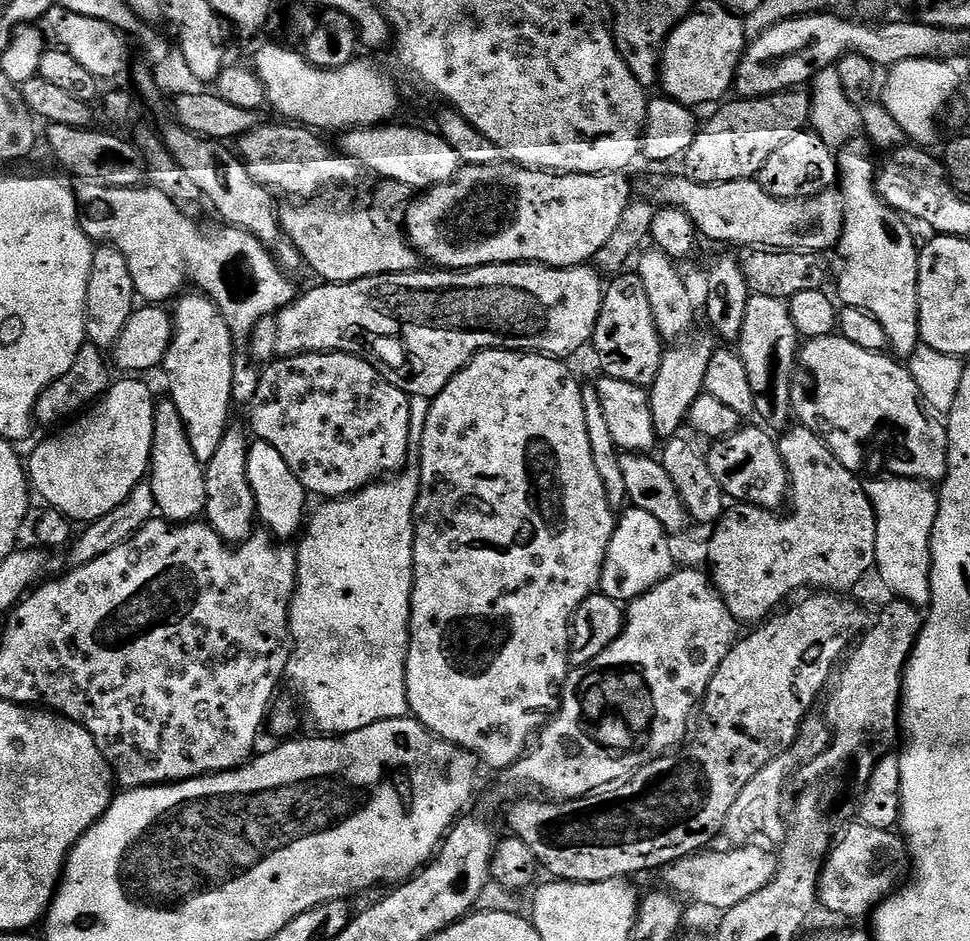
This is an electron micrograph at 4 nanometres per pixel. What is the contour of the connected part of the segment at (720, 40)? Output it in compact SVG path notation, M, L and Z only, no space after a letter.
M718 2L699 8L700 5L676 25L660 53L658 84L664 87L663 95L687 106L723 101L733 91L736 68L749 45L744 21L737 13Z

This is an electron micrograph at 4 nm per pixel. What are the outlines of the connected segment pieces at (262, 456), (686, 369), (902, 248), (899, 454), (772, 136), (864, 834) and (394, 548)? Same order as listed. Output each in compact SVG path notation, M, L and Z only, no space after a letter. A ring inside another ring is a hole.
M253 439L248 446L248 481L256 499L256 511L259 519L264 519L264 524L269 533L277 541L288 542L301 531L304 520L304 503L310 500L309 493L304 491L302 482L286 466L282 454L274 450L265 440ZM301 523L301 524L300 524ZM297 531L297 532L296 532ZM296 532L296 533L295 533Z
M708 338L691 340L679 341L661 355L658 374L648 388L648 401L656 435L664 440L675 437L679 433L677 431L687 421L693 402L703 393L706 369L714 351L714 343L712 344Z
M855 138L839 149L836 157L838 169L838 191L844 197L844 225L840 235L840 277L836 288L840 291L838 300L845 308L857 308L870 314L882 326L888 339L888 348L897 357L907 358L922 343L922 321L920 319L920 248L908 229L909 221L901 213L895 212L889 204L884 203L876 191L877 165L872 165L874 148L867 139Z
M833 334L813 340L805 339L798 357L798 368L798 386L792 389L792 412L803 427L809 428L824 441L834 458L846 466L846 470L859 473L872 440L880 440L881 446L889 452L891 475L925 482L943 481L948 473L947 427L941 421L939 424L936 421L939 419L930 414L914 378L899 359L884 352L862 350L862 346L854 346L854 342L844 336Z
M804 90L777 92L775 96L759 96L756 100L732 98L721 103L715 109L717 112L705 124L703 121L699 125L693 142L682 153L683 171L688 179L699 184L738 182L759 177L766 158L770 158L782 142L809 127L811 104L811 95Z
M853 822L846 828L843 829L844 837L841 840L839 837L833 843L828 858L824 861L824 868L820 871L818 900L821 905L836 904L832 908L836 916L867 917L870 906L875 906L885 896L892 895L905 879L910 868L908 849L895 831L874 830L874 826L859 822Z
M414 396L410 399L410 442L408 443L408 462L403 470L381 478L374 484L359 488L350 496L341 496L327 501L329 512L313 528L305 527L296 548L296 593L292 595L292 607L288 610L288 626L292 642L292 658L288 661L287 683L296 687L300 695L299 703L303 711L320 727L319 731L334 736L344 736L374 722L397 720L409 715L408 691L406 690L406 658L408 657L408 623L412 617L412 567L414 566L414 506L420 493L420 443L422 430L426 430L426 414L430 414L431 399Z

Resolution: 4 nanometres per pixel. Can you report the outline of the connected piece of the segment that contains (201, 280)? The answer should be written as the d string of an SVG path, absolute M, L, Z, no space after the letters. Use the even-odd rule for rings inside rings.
M81 180L75 185L74 193L82 230L86 230L86 234L97 245L117 248L120 251L120 260L128 267L128 276L132 279L129 280L131 287L135 288L141 301L151 302L156 306L163 305L163 300L171 301L179 297L185 291L184 283L192 279L197 284L193 285L218 306L226 326L230 326L233 341L241 342L240 340L246 339L248 335L251 337L265 321L275 317L277 312L292 303L298 295L298 289L292 285L293 277L280 267L277 260L266 250L266 246L262 246L258 238L254 238L254 234L231 226L207 228L206 225L199 224L194 217L187 216L184 213L187 211L181 205L154 187L111 188Z

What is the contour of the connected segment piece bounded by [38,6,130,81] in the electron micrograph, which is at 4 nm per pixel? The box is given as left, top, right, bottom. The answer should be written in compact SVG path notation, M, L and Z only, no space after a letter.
M53 6L40 17L38 27L49 45L57 44L63 55L74 58L74 62L97 81L112 80L128 68L129 37L106 22L98 22L98 18L82 18L82 14Z

